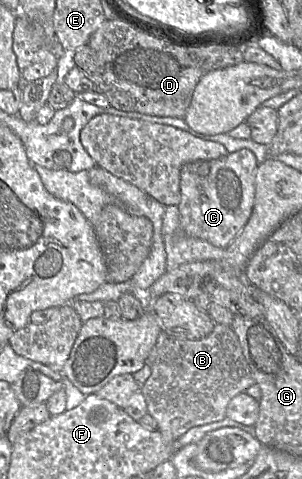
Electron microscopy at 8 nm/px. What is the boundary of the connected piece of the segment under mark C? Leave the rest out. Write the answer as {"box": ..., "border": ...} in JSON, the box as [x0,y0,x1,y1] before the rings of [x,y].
{"box":[178,149,257,249],"border":[[[248,149],[228,153],[216,160],[183,165],[180,171],[181,200],[178,204],[180,230],[188,237],[225,249],[251,216],[257,168],[256,157]]]}

